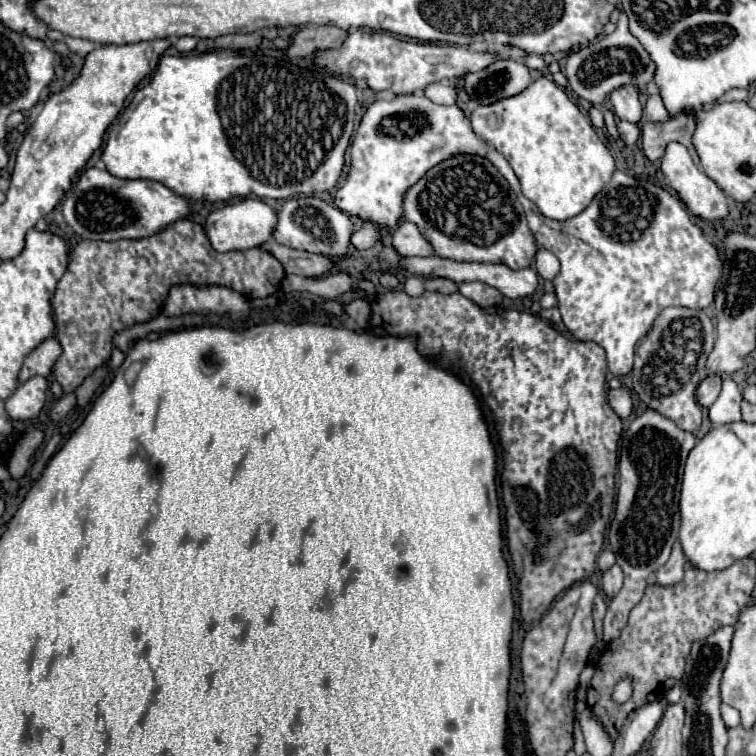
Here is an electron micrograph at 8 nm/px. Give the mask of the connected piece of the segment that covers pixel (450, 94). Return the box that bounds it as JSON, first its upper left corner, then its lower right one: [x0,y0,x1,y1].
[425,83,455,105]

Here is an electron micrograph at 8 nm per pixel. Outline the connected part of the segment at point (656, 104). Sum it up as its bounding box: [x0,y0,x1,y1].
[647,95,671,121]

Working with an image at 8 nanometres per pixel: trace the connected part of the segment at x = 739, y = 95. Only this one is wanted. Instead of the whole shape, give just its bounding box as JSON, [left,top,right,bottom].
[709,89,747,105]

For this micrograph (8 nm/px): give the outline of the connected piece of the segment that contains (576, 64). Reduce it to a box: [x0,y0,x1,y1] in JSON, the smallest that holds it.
[565,13,655,105]

